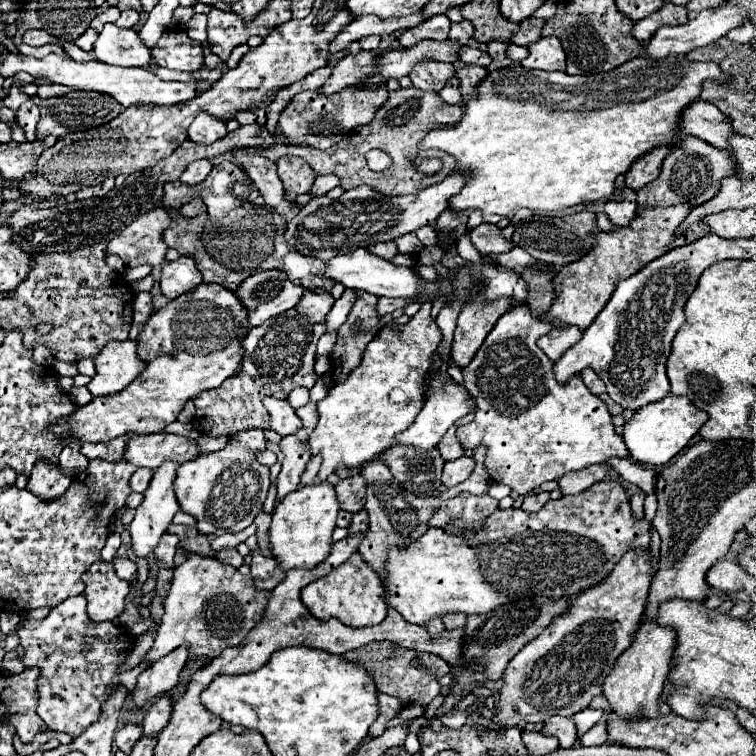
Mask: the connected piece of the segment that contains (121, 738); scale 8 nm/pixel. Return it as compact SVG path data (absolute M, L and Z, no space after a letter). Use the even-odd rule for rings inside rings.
M127 722L127 724L123 724L123 726L117 730L117 734L115 734L115 744L117 744L117 748L123 750L125 754L131 754L131 748L135 746L135 742L137 742L141 736L143 736L141 724L131 724L131 722Z

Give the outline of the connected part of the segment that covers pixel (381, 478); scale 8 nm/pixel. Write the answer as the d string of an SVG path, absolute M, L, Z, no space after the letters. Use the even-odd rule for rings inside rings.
M479 446L477 450L473 450L473 460L477 462L477 466L475 466L473 474L465 482L461 482L461 484L457 484L453 488L447 488L447 490L443 490L437 496L423 498L423 502L419 502L415 496L411 496L401 486L401 482L397 482L393 478L389 466L385 466L385 462L381 458L371 460L371 462L367 462L367 464L361 466L361 472L359 474L367 482L367 502L365 502L365 510L369 512L369 530L367 530L367 536L363 538L363 542L359 544L359 552L365 558L365 562L381 578L387 580L385 564L387 564L387 558L389 558L389 550L391 548L405 548L409 542L421 538L421 534L425 534L425 530L429 530L429 518L437 510L437 506L441 506L441 502L451 500L451 498L455 498L461 492L469 492L469 494L475 494L475 496L487 494L491 482L489 482L487 470L485 470L485 446Z

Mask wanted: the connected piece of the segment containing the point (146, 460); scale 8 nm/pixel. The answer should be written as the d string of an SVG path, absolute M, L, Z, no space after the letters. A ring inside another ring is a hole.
M129 434L129 442L125 448L125 460L135 466L145 468L159 468L161 462L173 460L173 462L187 462L199 456L197 444L191 438L177 436L177 434Z

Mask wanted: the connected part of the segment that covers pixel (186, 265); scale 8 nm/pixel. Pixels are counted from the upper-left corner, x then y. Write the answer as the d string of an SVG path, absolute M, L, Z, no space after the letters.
M181 256L179 260L163 266L159 284L161 284L161 292L173 300L183 292L193 290L201 282L203 278L201 278L201 272L197 270L197 262L189 256Z

